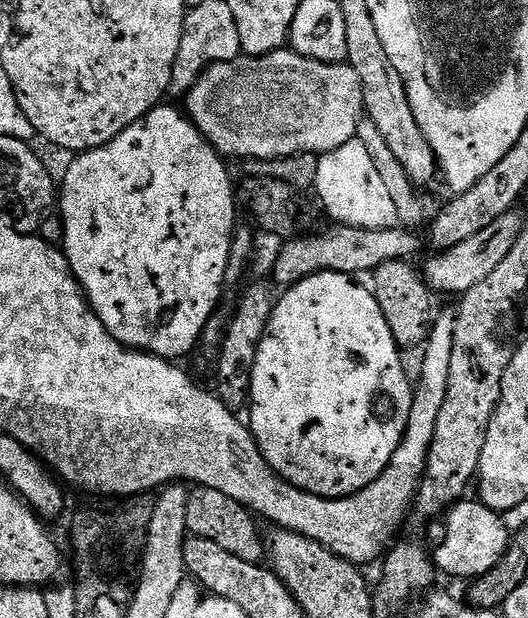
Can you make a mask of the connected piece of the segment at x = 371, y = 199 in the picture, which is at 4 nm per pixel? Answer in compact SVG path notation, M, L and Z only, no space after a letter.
M357 140L321 155L314 181L318 198L331 223L356 228L391 230L397 221L396 207L388 196L387 186L376 172L367 149Z

